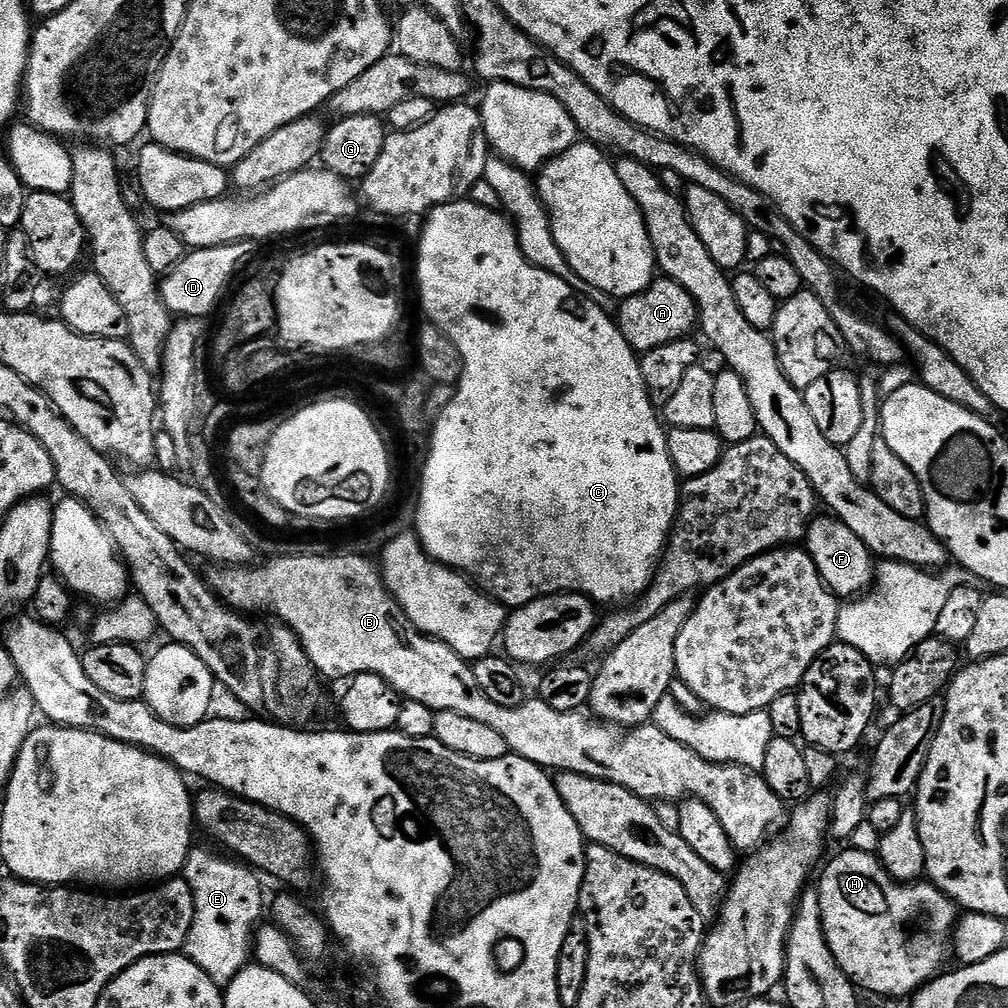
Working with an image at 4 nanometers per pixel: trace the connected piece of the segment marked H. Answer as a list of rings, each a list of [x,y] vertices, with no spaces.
[[[847,851],[838,853],[820,876],[820,921],[824,923],[826,942],[838,966],[857,989],[864,991],[865,988],[876,996],[911,997],[928,981],[936,979],[945,967],[946,941],[955,929],[958,909],[930,882],[901,884],[891,878],[886,879],[884,868],[873,853]]]

